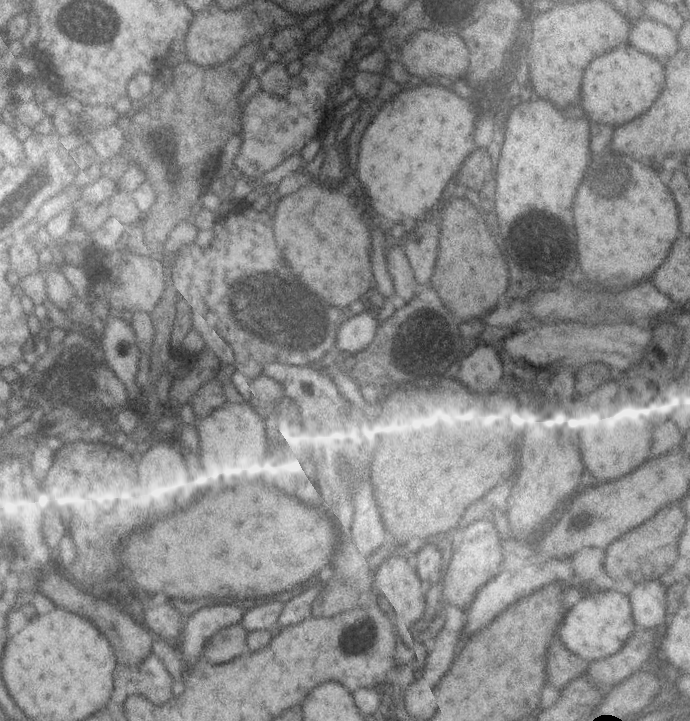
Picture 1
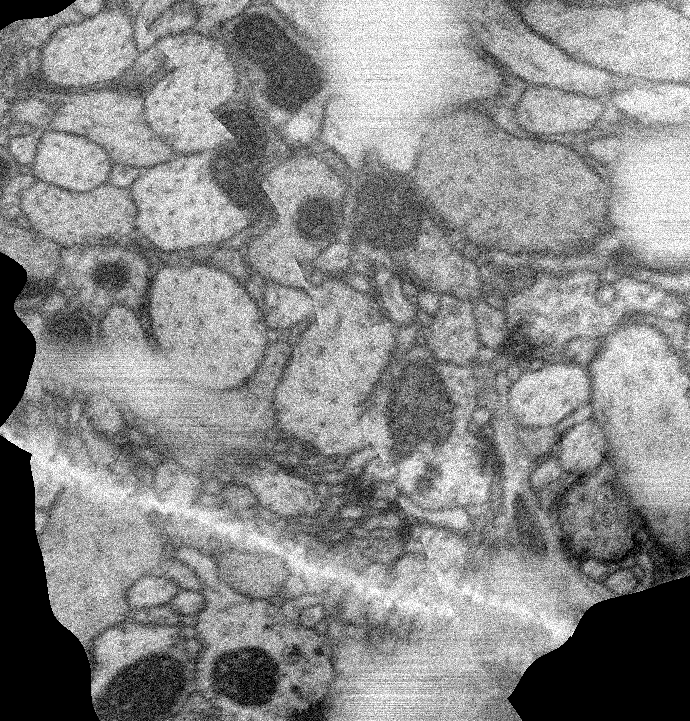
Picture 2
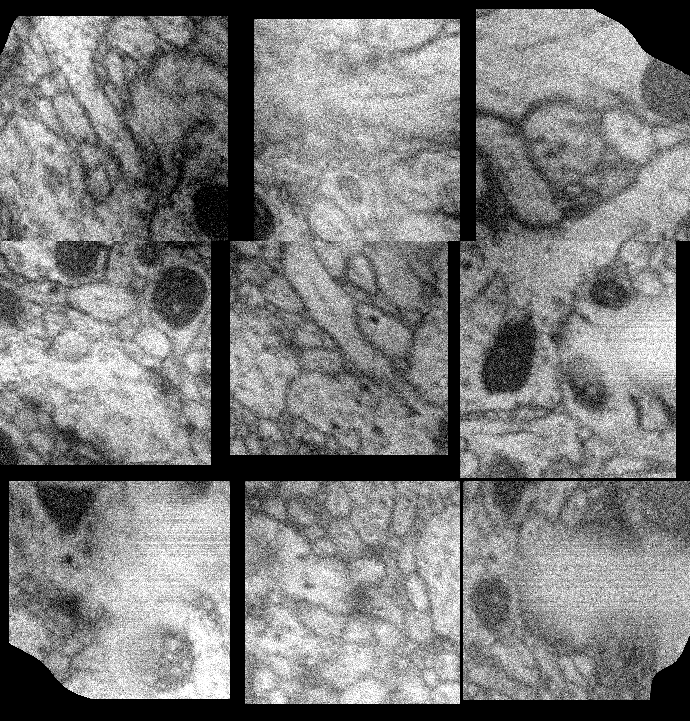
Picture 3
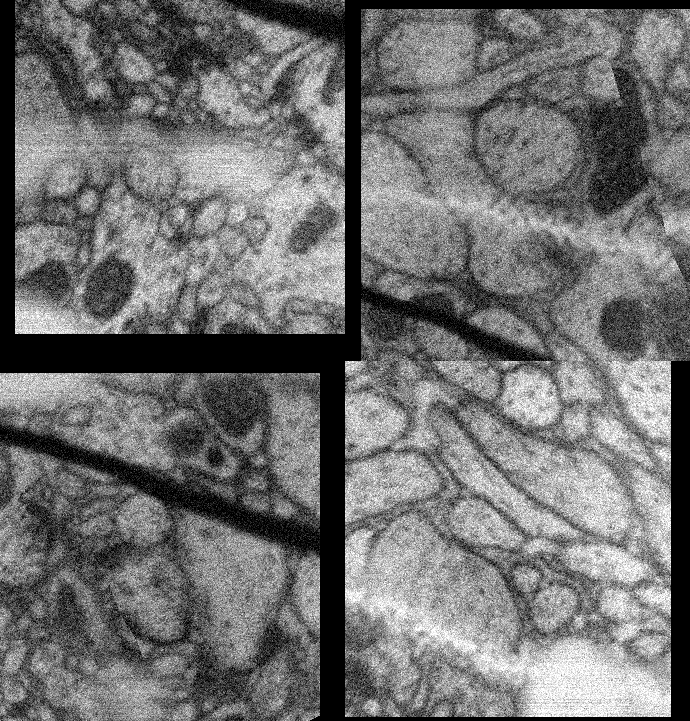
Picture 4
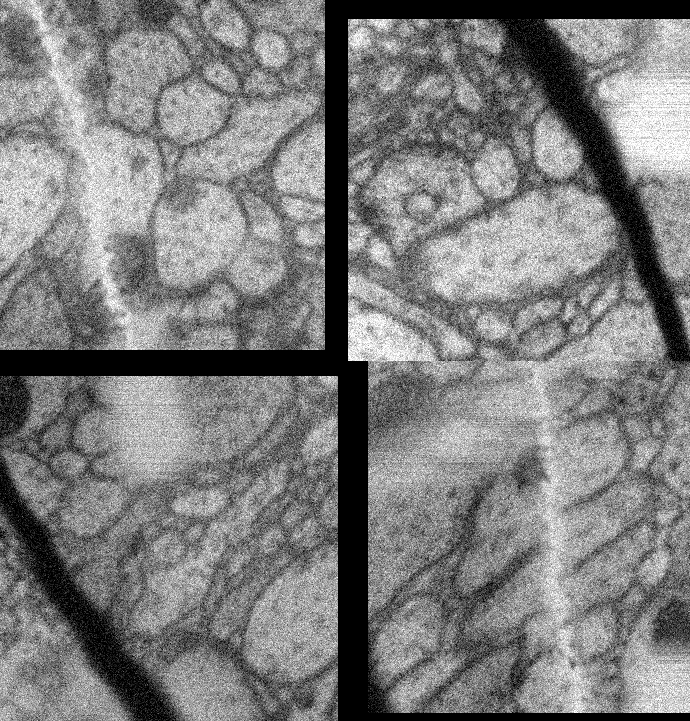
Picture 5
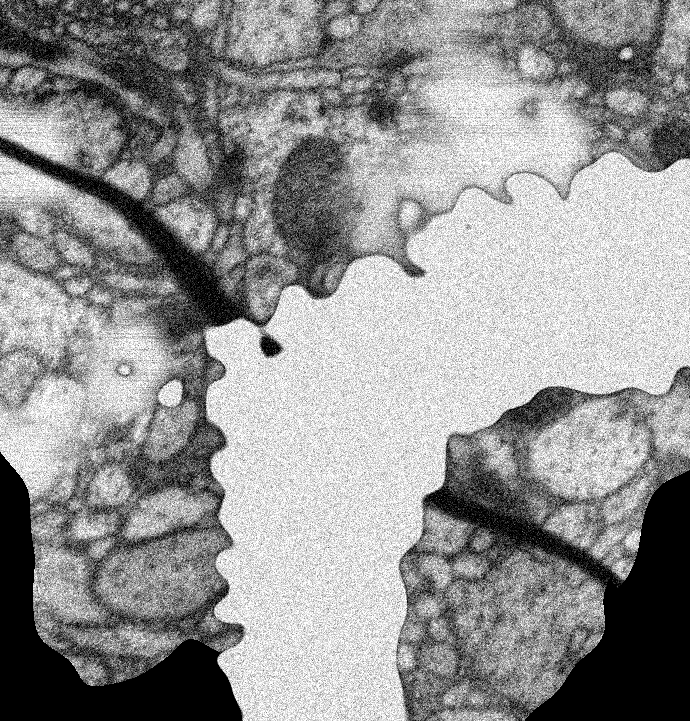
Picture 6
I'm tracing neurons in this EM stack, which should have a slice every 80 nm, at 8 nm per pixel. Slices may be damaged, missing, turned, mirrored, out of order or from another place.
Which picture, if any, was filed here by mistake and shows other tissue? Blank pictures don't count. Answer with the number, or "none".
3

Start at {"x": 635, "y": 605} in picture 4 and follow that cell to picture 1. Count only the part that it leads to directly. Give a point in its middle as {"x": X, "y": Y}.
{"x": 423, "y": 698}

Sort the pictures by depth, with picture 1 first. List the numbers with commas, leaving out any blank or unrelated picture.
1, 5, 6, 2, 4

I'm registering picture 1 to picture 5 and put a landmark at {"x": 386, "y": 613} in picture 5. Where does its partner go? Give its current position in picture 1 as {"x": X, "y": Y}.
{"x": 461, "y": 528}

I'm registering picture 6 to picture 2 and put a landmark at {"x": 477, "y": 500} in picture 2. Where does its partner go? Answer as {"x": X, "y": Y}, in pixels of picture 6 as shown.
{"x": 231, "y": 113}

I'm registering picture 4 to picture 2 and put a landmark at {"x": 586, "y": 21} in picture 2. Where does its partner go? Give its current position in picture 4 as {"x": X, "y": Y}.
{"x": 534, "y": 457}

